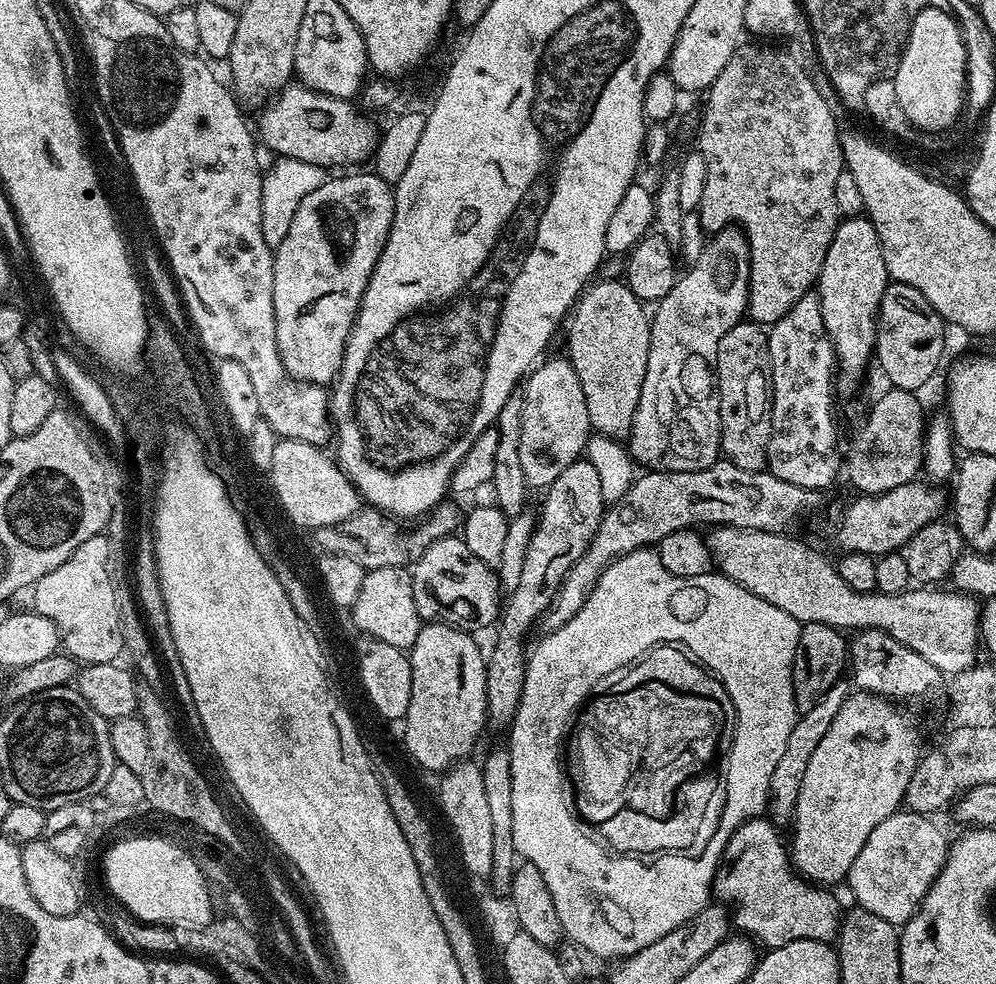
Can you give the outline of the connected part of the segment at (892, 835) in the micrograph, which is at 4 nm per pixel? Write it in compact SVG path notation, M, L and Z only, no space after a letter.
M901 810L874 826L846 877L859 907L897 926L904 925L920 909L928 888L944 868L950 847L949 837L944 837L943 830L932 820L922 812Z

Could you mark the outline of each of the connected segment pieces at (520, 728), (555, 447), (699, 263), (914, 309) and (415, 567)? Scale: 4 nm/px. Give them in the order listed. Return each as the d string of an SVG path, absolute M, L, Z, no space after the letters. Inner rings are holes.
M645 547L645 548L638 548L638 549L636 549L636 550L634 550L634 551L633 551L633 552L630 552L630 553L627 553L627 554L626 554L626 555L625 555L625 556L622 556L622 557L618 557L618 558L617 558L617 559L616 559L616 560L614 560L614 561L612 561L612 563L611 563L611 564L609 564L609 565L608 565L608 567L607 567L607 568L606 568L606 569L605 569L605 571L604 571L604 572L603 572L603 573L602 573L602 574L601 574L601 576L600 576L600 577L599 577L599 578L598 578L598 580L597 580L597 582L596 582L596 585L595 585L595 586L594 586L594 587L593 587L593 589L592 589L592 590L590 590L590 592L589 592L589 596L588 596L588 597L587 597L587 598L586 598L586 600L585 600L585 602L583 602L583 603L582 603L582 606L581 606L581 609L580 609L580 610L578 610L578 612L577 612L577 613L576 613L576 614L574 614L574 616L573 616L573 617L572 617L572 618L570 618L570 620L569 620L569 621L568 621L568 622L566 622L566 623L565 623L565 624L564 624L564 625L562 625L562 627L561 627L561 628L558 628L558 629L554 629L554 630L552 630L552 631L549 631L549 632L548 632L548 633L547 633L547 634L544 634L544 635L541 635L541 636L542 636L542 638L541 638L541 640L540 640L540 641L538 641L538 642L537 642L537 644L536 644L536 649L534 649L534 650L533 650L533 652L532 652L532 649L531 649L531 651L529 651L529 652L528 652L528 653L527 653L527 656L526 656L526 663L525 663L525 666L524 666L524 685L523 685L523 686L522 686L522 698L521 698L521 699L520 699L520 701L519 701L519 702L518 702L518 710L517 710L517 711L516 711L516 713L515 713L515 714L514 714L514 718L513 718L513 719L512 719L512 723L511 723L511 725L510 725L510 727L509 727L509 728L508 728L508 729L507 729L507 732L506 732L506 735L508 735L508 741L506 741L506 747L507 747L507 749L508 749L508 753L509 753L509 754L510 754L510 778L511 778L511 780L513 780L513 782L514 782L514 783L513 783L513 789L514 789L514 791L513 791L513 798L512 798L512 805L510 805L510 810L514 810L514 838L513 838L513 839L512 839L512 841L513 841L513 842L514 842L514 846L515 846L515 847L516 847L516 855L517 855L517 857L519 857L519 859L520 859L520 860L521 860L521 861L524 861L524 862L527 862L527 863L530 863L530 864L533 864L533 865L534 865L534 866L538 866L538 871L539 871L539 872L540 872L540 873L542 873L542 878L543 878L543 880L544 880L544 881L546 881L546 886L547 886L547 887L548 887L548 889L550 889L550 894L551 894L551 895L552 895L552 897L553 897L553 898L554 898L554 910L558 910L558 922L562 922L562 930L563 930L563 931L564 931L564 934L565 934L565 937L567 937L567 939L568 939L568 940L569 940L569 941L572 941L572 942L573 942L573 943L574 943L574 944L577 944L577 945L579 945L579 947L580 947L580 948L582 948L582 949L583 949L583 951L584 951L584 952L585 952L585 953L588 953L588 954L590 954L590 952L593 952L593 954L594 954L594 955L596 955L596 956L605 956L605 958L606 958L606 959L608 959L608 962L619 962L619 961L621 961L621 960L623 960L623 959L625 959L625 958L627 958L627 957L629 957L629 956L633 956L633 955L634 955L634 954L638 954L638 950L646 950L646 946L650 946L650 945L651 945L651 944L653 944L653 943L654 943L654 942L658 942L658 938L662 938L662 937L663 937L663 936L665 936L665 935L666 935L666 934L670 934L670 930L674 930L674 929L675 929L675 928L677 928L677 927L678 927L678 926L682 926L682 925L683 925L683 924L687 924L687 923L688 923L688 921L690 921L690 920L692 920L692 919L693 919L693 918L695 918L695 917L696 917L696 916L697 916L697 914L699 914L699 913L700 913L700 912L701 912L701 910L702 910L702 909L703 909L703 908L707 908L707 907L708 907L708 905L709 905L709 903L710 903L710 897L711 897L711 896L712 896L712 895L713 895L713 891L712 891L712 880L713 880L713 878L714 878L714 877L715 877L715 876L717 876L717 874L718 874L718 869L719 869L719 866L720 866L720 859L721 859L721 858L722 858L722 854L723 854L723 853L724 853L724 847L725 847L725 846L726 846L726 842L727 842L727 841L728 841L728 839L729 839L729 838L730 838L730 834L734 834L734 830L738 830L738 826L742 826L742 825L743 825L743 824L745 824L745 822L746 822L746 821L747 821L747 820L755 820L755 819L757 819L757 817L759 817L759 816L760 816L760 815L761 815L761 813L763 813L763 812L764 812L764 811L765 811L765 809L767 809L767 807L768 807L768 793L769 793L769 792L770 792L770 777L771 777L771 776L773 776L773 774L774 774L774 770L775 770L775 769L776 769L776 767L777 767L777 766L778 766L778 762L779 762L779 760L780 760L780 757L781 757L781 755L782 755L782 754L783 754L783 752L785 752L785 750L786 750L786 738L790 738L790 730L794 730L794 726L795 726L795 725L796 725L796 717L797 717L797 715L798 715L798 711L797 711L797 709L796 709L796 706L795 706L795 700L794 700L794 688L793 688L793 687L792 687L792 685L791 685L791 666L792 666L792 663L793 663L793 662L794 662L794 654L795 654L795 647L796 647L796 646L798 646L798 638L799 638L799 634L800 634L800 630L801 630L801 627L802 627L802 625L801 625L801 623L800 623L800 621L799 621L799 620L796 620L796 619L795 619L795 618L794 618L794 617L793 617L793 616L791 616L791 615L790 615L790 614L786 614L786 610L778 610L778 606L774 606L774 605L773 605L773 604L771 604L771 603L770 603L770 602L766 602L766 598L758 598L758 594L750 594L750 590L746 590L746 589L745 589L745 588L744 588L744 587L743 587L743 586L741 586L741 584L739 584L739 583L738 583L738 582L734 582L734 581L733 581L733 580L732 580L732 579L730 579L730 578L729 578L729 576L722 576L722 575L720 575L720 573L719 573L719 571L716 571L716 570L713 570L713 571L711 571L711 572L707 572L707 573L706 573L706 574L698 574L698 575L697 575L697 576L695 576L695 577L694 577L694 578L678 578L678 577L677 577L677 576L675 576L675 575L674 575L674 574L670 574L670 570L666 570L666 566L662 566L662 562L661 562L661 561L660 561L660 559L659 559L659 558L658 558L658 554L657 554L657 553L656 553L656 552L655 552L655 551L654 551L654 550L653 550L653 549L652 549L652 548L651 548L651 547ZM675 640L677 640L677 642L678 642L678 643L680 643L680 644L681 644L681 646L682 646L682 647L684 647L684 648L689 648L689 650L690 650L690 651L692 651L692 656L693 656L693 658L694 658L694 659L696 659L696 660L701 660L701 662L702 662L702 663L704 663L704 664L705 664L705 666L706 666L706 667L708 667L708 668L709 668L709 670L710 670L710 671L712 671L712 672L713 672L713 674L714 674L714 675L716 675L716 676L717 676L717 678L718 678L718 679L720 679L720 680L721 680L721 681L720 681L720 680L715 680L715 678L714 678L714 677L712 677L712 676L711 676L711 674L710 674L710 673L708 673L708 672L707 672L707 670L706 670L706 669L704 669L704 668L703 668L703 666L702 666L702 665L700 665L700 664L695 664L695 662L694 662L694 661L692 661L692 660L691 660L691 658L690 658L690 657L688 657L688 656L687 656L687 654L686 654L686 653L684 653L684 652L683 652L683 650L682 650L682 649L680 649L680 648L656 648L656 649L654 649L654 650L653 650L653 652L648 652L648 651L650 651L650 650L651 650L651 648L652 648L652 647L654 647L654 646L655 646L655 644L660 644L660 643L664 643L664 644L672 644L672 643L674 643L674 642L675 642ZM643 652L648 652L648 653L646 653L646 654L645 654L645 656L644 656L644 657L642 657L642 658L641 658L641 660L640 660L640 661L638 661L638 662L637 662L637 664L636 664L636 665L634 665L634 666L633 666L633 668L632 668L632 669L630 669L630 670L629 670L629 672L628 672L628 673L626 673L626 674L625 674L625 676L624 676L624 678L623 678L623 680L622 680L622 682L620 682L620 683L618 683L618 684L616 684L616 685L614 685L614 686L613 686L613 688L612 688L612 690L613 690L613 692L604 692L604 693L602 693L602 694L601 694L601 696L600 696L600 697L598 697L598 698L597 698L597 700L596 700L596 701L594 701L594 702L593 702L593 704L592 704L592 703L591 703L591 704L590 704L590 709L591 709L591 712L592 712L592 713L594 713L594 715L596 715L596 716L600 716L600 720L604 720L604 724L608 724L608 728L616 728L616 732L620 732L620 736L624 736L624 740L636 740L636 744L640 744L640 732L644 732L644 720L648 720L648 716L644 716L644 708L652 708L652 704L656 704L656 700L676 700L676 704L688 704L688 708L692 708L692 712L688 712L688 716L684 716L684 720L680 720L680 732L700 732L700 728L708 728L708 732L704 732L704 736L708 736L708 740L716 740L716 752L721 752L721 753L722 753L722 755L723 755L723 756L725 756L725 757L726 757L726 759L725 759L725 760L716 760L716 756L712 756L712 760L704 760L704 764L724 764L724 779L723 779L723 781L722 781L722 787L724 787L724 805L722 805L722 806L721 806L721 808L720 808L720 817L718 817L718 818L717 818L717 820L716 820L716 825L714 825L714 826L713 826L713 828L712 828L712 833L710 833L710 832L709 832L709 830L708 830L708 828L707 828L707 826L706 826L706 825L704 825L704 811L706 811L706 810L707 810L707 808L708 808L708 804L707 804L707 802L706 802L706 801L705 801L705 800L706 800L706 793L707 793L707 789L706 789L706 788L705 788L705 787L703 787L703 788L699 788L699 787L698 787L698 785L696 785L696 784L695 784L695 782L694 782L694 776L690 776L690 777L688 777L688 778L683 778L683 779L682 779L682 780L678 780L678 782L676 782L676 784L672 784L672 786L660 786L660 784L656 784L656 756L628 756L628 752L624 752L624 750L616 750L616 752L618 752L618 756L616 756L616 754L610 754L610 752L608 752L608 756L590 756L590 788L592 788L592 786L594 786L594 788L596 788L596 796L594 796L594 804L596 804L596 806L600 806L600 809L599 809L599 810L598 810L598 814L597 814L597 815L590 815L590 814L586 814L586 813L584 813L584 812L582 812L582 808L580 808L580 796L582 796L582 794L580 794L580 788L578 788L578 782L576 782L576 776L574 776L574 774L576 774L576 772L574 772L574 766L572 766L572 756L576 756L576 754L582 754L582 752L580 752L580 750L578 750L578 744L580 744L580 740L578 740L578 738L580 738L580 732L581 732L581 731L582 731L582 726L586 726L586 725L587 725L587 724L588 724L588 720L587 720L587 719L586 719L586 717L585 717L585 715L584 715L584 713L583 713L583 711L582 711L582 710L581 710L581 708L582 708L582 705L583 705L583 704L584 704L584 703L582 703L582 702L583 702L583 700L584 700L584 699L586 699L586 698L587 698L587 696L588 696L588 695L590 695L590 694L591 694L591 692L592 692L592 687L594 687L594 686L595 686L595 684L596 684L596 683L598 683L598 682L599 682L599 680L604 680L604 679L606 679L606 678L607 678L607 676L608 676L608 675L610 675L610 674L611 674L611 672L616 672L616 671L618 671L618 670L619 670L619 668L624 668L624 667L626 667L626 666L627 666L627 664L632 664L632 663L634 663L634 662L635 662L635 660L636 660L636 659L638 659L638 658L639 658L639 656L640 656L640 655L642 655L642 654L643 654ZM720 728L729 728L729 730L731 730L731 731L732 731L732 732L733 732L733 733L732 733L732 744L731 744L731 746L730 746L730 747L727 747L727 746L726 746L726 745L725 745L725 744L724 744L724 736L720 736ZM600 828L604 828L604 837L605 837L605 838L607 838L607 839L608 839L608 840L612 840L612 844L616 844L616 848L624 848L624 852L664 852L664 848L676 848L676 852L696 852L696 853L698 853L698 855L699 855L699 856L698 856L698 859L696 859L696 860L686 860L686 859L683 859L683 858L669 858L669 859L665 859L665 860L661 860L661 862L660 862L660 864L658 864L658 865L656 865L656 866L655 866L655 867L654 867L654 868L646 868L646 869L644 869L644 868L641 868L641 867L640 867L640 864L635 864L635 863L631 863L631 862L613 862L613 861L612 861L612 860L608 860L608 856L612 856L612 848L608 848L608 844L604 844L604 840L596 840L596 845L595 845L595 844L592 844L592 841L591 841L591 840L592 840L592 836L596 836L596 832L600 832Z
M568 358L547 360L537 363L522 384L518 458L527 487L532 490L547 490L554 478L566 470L566 466L583 457L588 447L588 437L593 431L582 385L571 361Z
M729 226L722 231L715 233L705 243L701 250L701 256L687 269L688 273L681 275L676 281L674 290L666 294L655 305L656 313L652 312L650 316L651 328L649 357L646 363L646 374L642 381L642 390L640 390L640 399L636 406L631 432L626 440L629 455L633 461L642 468L649 471L700 471L706 469L719 460L721 455L721 418L719 408L719 394L716 382L716 363L718 362L718 344L722 336L735 324L741 323L745 319L748 311L748 283L750 282L750 254L748 253L748 239L745 238L743 231L739 227Z
M889 283L876 315L874 360L880 363L891 387L919 393L920 388L931 382L944 356L944 328L944 319L936 313L934 306L930 306L930 302L926 302L926 298L922 298L922 294L918 294L918 290L914 290L914 286Z
M459 535L438 538L410 568L414 586L414 606L421 621L448 624L469 634L497 623L502 616L502 593L495 567L470 554L470 546Z

